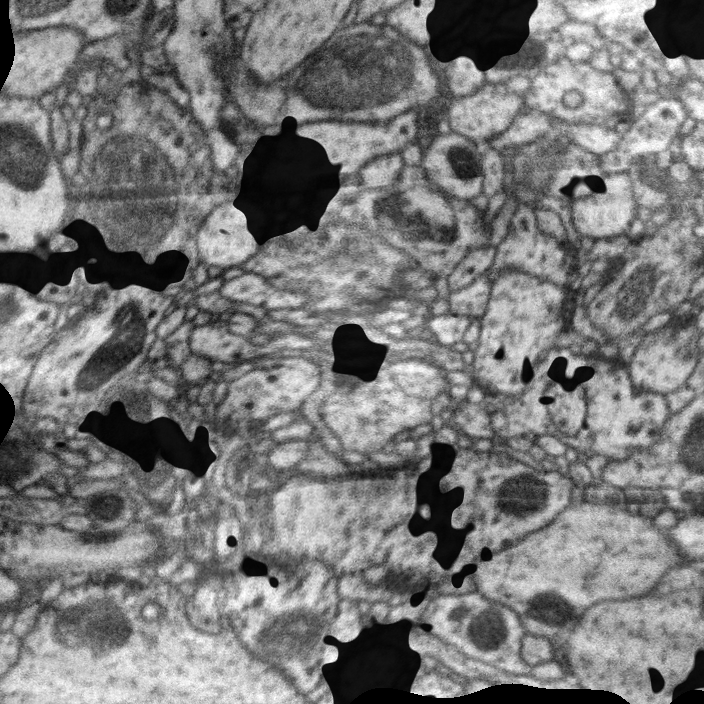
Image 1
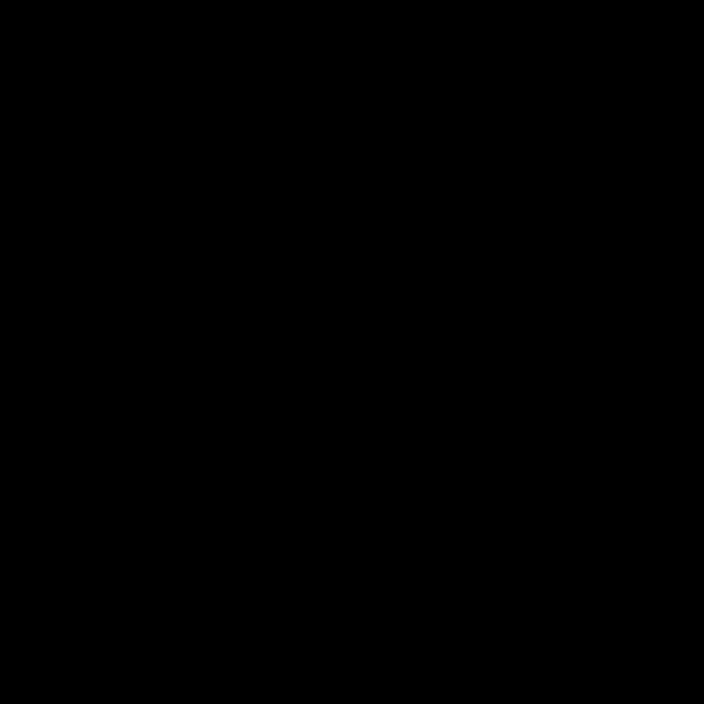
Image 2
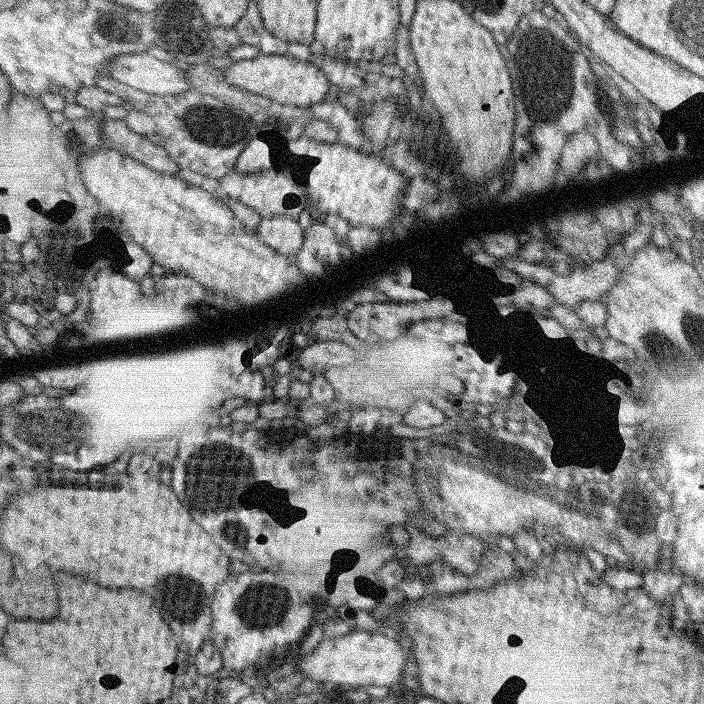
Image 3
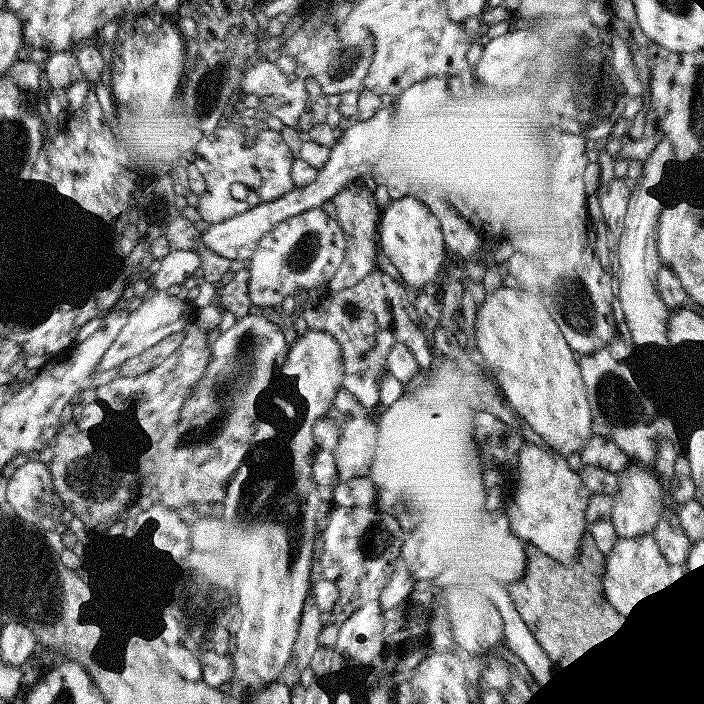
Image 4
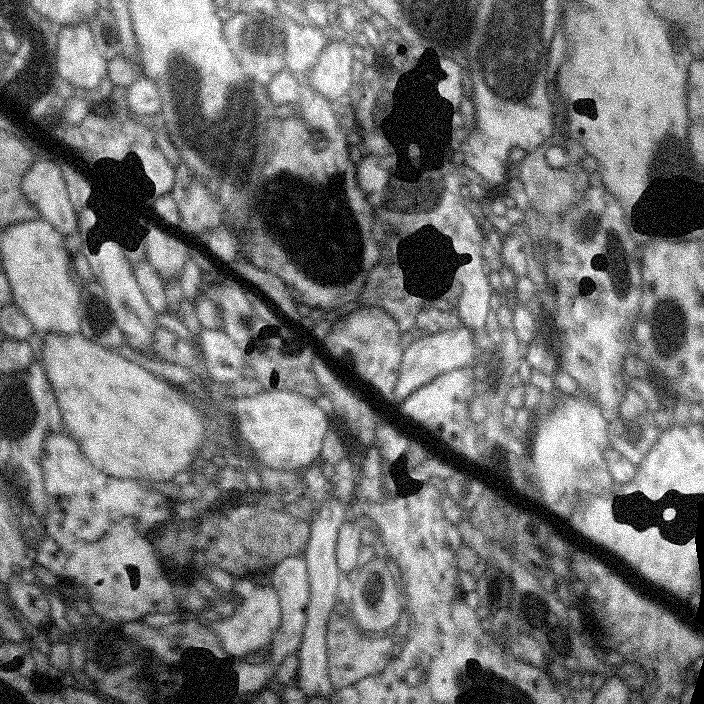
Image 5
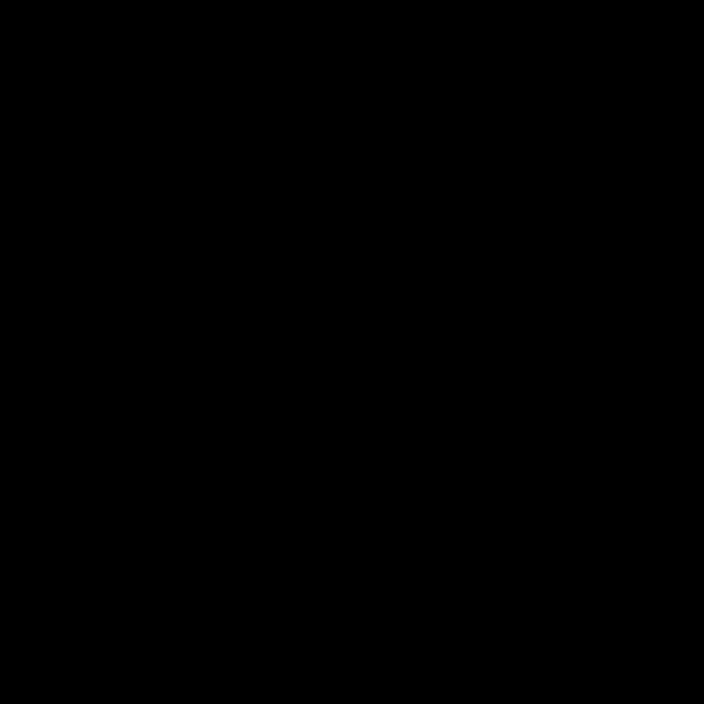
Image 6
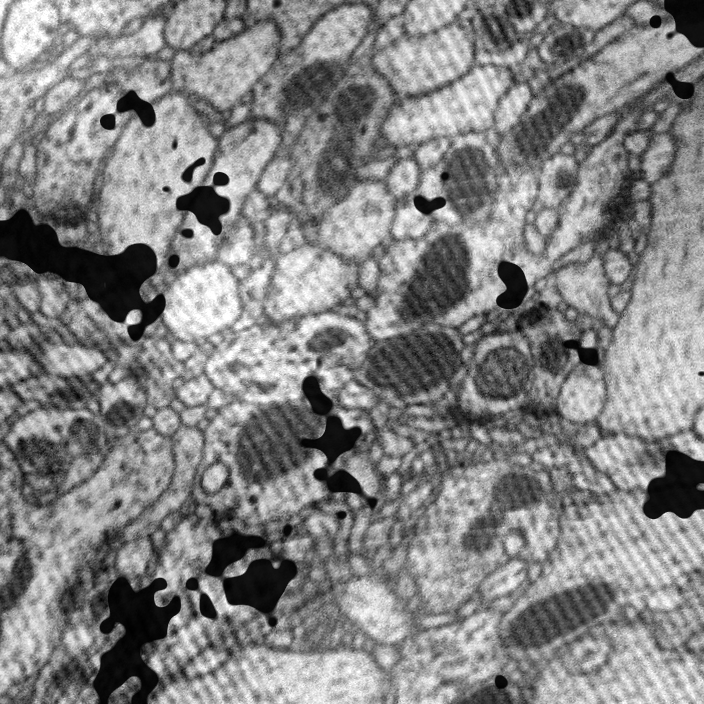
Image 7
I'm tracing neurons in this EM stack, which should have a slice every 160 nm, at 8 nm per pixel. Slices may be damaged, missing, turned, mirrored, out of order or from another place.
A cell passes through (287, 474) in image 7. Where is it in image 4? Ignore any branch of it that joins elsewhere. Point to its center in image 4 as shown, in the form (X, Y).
(226, 156)

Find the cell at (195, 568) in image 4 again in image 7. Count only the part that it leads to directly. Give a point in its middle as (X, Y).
(556, 177)

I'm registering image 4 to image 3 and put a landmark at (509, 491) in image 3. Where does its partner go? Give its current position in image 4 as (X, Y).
(196, 43)

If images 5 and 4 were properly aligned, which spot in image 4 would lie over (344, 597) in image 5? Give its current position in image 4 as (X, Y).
(385, 64)

